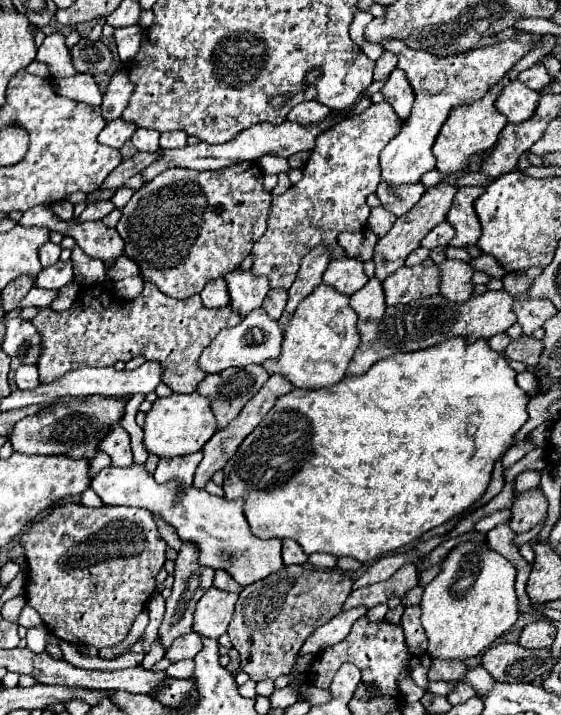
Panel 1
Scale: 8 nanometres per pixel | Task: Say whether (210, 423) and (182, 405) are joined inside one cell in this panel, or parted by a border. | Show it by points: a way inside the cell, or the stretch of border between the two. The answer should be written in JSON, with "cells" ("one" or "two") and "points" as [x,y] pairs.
{"cells":"one","points":[[191,406]]}

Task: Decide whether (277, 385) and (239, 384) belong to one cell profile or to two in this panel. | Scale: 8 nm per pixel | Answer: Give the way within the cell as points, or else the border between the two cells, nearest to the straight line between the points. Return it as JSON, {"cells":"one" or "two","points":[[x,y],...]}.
{"cells":"two","points":[[215,432],[226,428],[234,418],[237,418],[242,413],[244,406],[247,406],[247,403],[256,396],[271,375]]}

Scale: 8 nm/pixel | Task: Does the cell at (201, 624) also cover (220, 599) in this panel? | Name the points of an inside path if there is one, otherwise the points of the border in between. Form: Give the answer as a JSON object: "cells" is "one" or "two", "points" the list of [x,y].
{"cells":"one","points":[[215,614]]}

